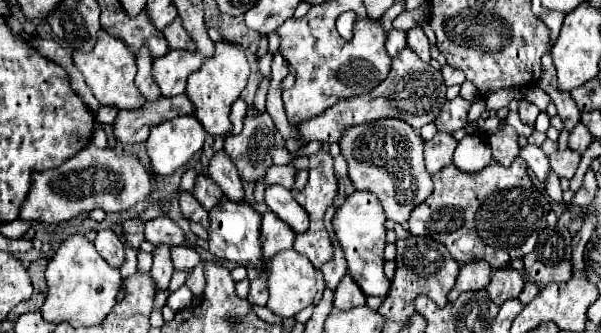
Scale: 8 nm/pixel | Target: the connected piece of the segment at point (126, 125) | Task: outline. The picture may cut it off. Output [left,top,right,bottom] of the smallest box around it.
[113,94,195,144]

